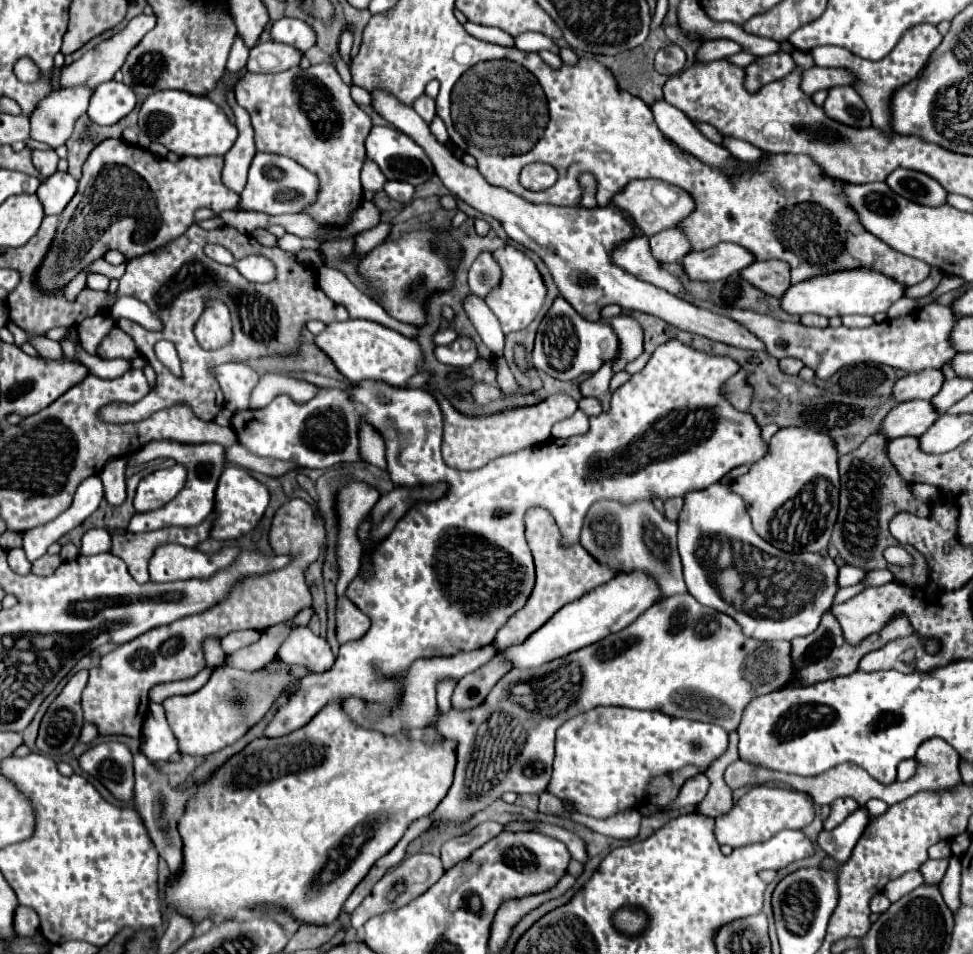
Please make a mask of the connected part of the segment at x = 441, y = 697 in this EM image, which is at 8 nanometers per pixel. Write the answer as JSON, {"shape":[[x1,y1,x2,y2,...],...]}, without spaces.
{"shape":[[440,679,438,681,438,685,436,685,436,697,438,697,438,707,440,707,440,711,444,713,444,711,448,711,450,707,452,707,452,703,450,703,450,697,452,697,452,691,454,691,454,687,456,687,456,679]]}

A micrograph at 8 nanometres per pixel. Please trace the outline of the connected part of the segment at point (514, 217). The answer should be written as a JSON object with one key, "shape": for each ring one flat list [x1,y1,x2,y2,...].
{"shape":[[374,89,370,93,370,97,372,97,372,107,376,109,378,115,382,115,388,123,392,123,398,131,412,137,428,153,430,161,434,163,436,175,442,179,444,187,454,197,462,199,476,211,498,219,502,223,506,235,512,241,534,251,546,263,560,295,584,319,596,321,600,318,602,307,606,307,610,303,618,303,622,309,642,311,642,313,660,317,662,321,666,321,682,331,704,335,712,341,722,341,726,345,734,345,740,349,764,351,764,343,758,337,754,337,752,333,748,333,748,329,742,329,740,325,736,325,736,321,714,315,706,309,698,309,698,307,670,295,668,291,654,287,652,283,646,283,646,281,630,275,628,271,620,269,612,261,612,253,624,239,634,237,634,229,618,207,586,209,582,205,558,207,558,205,530,203,530,201,514,195,508,189,490,185,476,167,468,167,462,159,454,157,454,153,448,149,448,145,442,145,436,141,436,137,430,133,430,127,424,123,424,119,410,105,404,105,386,89]]}

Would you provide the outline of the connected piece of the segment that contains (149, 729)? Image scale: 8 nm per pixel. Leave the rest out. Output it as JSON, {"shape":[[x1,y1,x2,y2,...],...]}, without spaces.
{"shape":[[150,703,140,739,144,755,152,761,166,763,170,755,178,753,178,741,166,721,166,713,160,703]]}

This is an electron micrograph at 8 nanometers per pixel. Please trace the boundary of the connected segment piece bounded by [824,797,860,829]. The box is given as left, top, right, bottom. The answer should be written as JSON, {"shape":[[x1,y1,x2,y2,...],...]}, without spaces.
{"shape":[[850,797,836,799,830,805,830,815,824,823,824,829,836,829,836,825,840,825,840,821,844,821,844,817,848,817,848,813,852,813,852,809,860,809,860,805,854,799,850,799]]}

